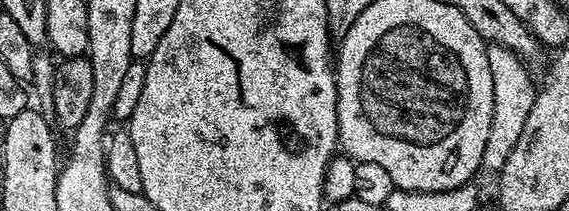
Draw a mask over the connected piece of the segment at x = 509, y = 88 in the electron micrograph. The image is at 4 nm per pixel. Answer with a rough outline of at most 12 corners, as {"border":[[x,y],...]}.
{"border":[[488,46],[494,120],[484,166],[506,164],[538,89],[522,59]]}

